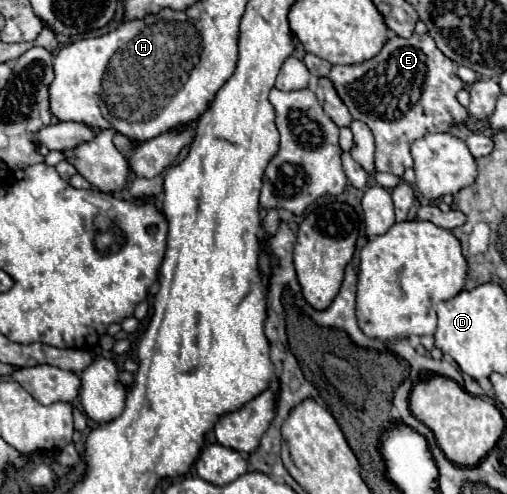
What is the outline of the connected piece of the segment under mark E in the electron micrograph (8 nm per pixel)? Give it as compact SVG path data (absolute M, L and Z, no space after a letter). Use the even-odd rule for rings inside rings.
M392 31L386 33L386 43L380 49L378 55L374 55L368 61L356 63L356 65L332 65L328 79L332 87L336 89L342 103L348 107L350 115L358 121L364 121L374 139L376 139L376 171L386 171L392 175L402 177L404 169L412 167L412 155L410 145L424 137L426 133L450 133L456 127L466 125L470 119L466 107L462 107L456 99L456 93L464 87L460 77L456 75L458 65L450 61L432 41L428 33L418 35L414 33L410 39L398 37Z

